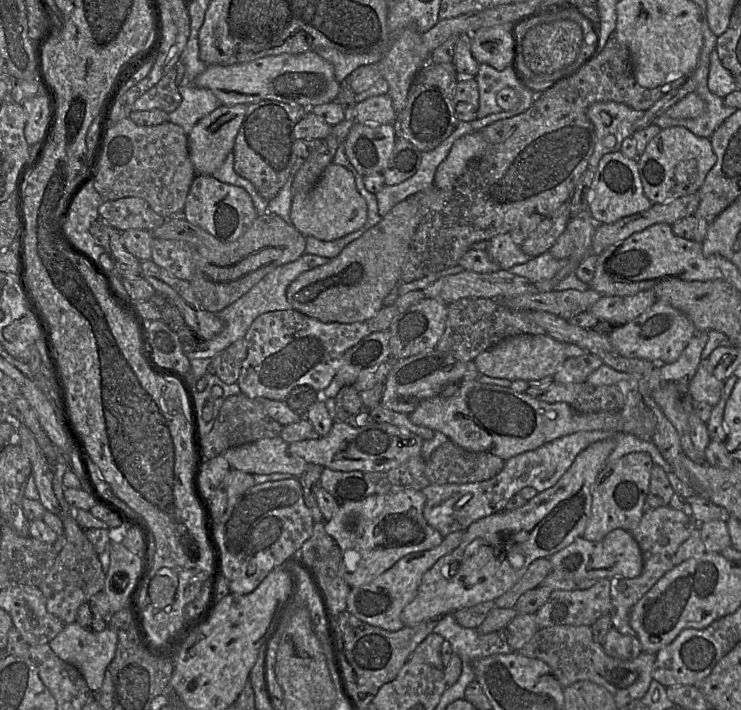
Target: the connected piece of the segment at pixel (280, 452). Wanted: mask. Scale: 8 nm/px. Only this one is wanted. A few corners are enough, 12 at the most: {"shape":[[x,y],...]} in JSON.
{"shape":[[281,436],[229,448],[231,468],[300,477],[308,463]]}

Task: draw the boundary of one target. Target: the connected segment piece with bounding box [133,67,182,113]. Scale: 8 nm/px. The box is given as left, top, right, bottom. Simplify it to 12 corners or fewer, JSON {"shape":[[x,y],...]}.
{"shape":[[173,67],[133,109],[174,111],[182,100]]}

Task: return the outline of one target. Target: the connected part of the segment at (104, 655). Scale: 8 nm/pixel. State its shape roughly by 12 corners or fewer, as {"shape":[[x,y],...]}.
{"shape":[[66,624],[48,645],[98,691],[117,631]]}

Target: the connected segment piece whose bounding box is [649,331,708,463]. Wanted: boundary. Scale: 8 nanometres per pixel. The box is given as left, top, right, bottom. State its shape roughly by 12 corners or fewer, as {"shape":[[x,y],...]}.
{"shape":[[708,331],[697,332],[675,362],[656,365],[654,400],[696,463],[689,433],[695,409],[689,384],[702,360]]}

